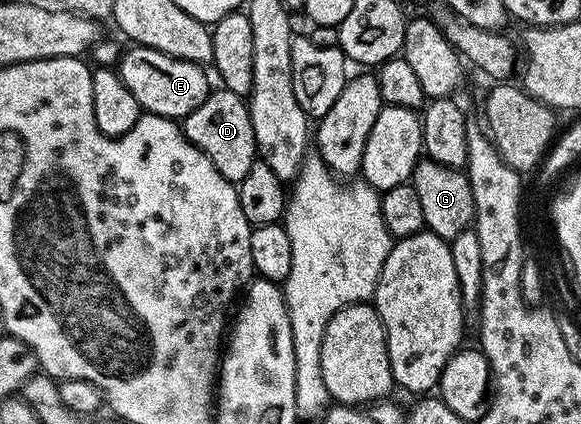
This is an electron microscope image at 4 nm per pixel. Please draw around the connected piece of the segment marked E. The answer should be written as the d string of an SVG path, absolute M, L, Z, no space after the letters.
M135 45L122 54L117 64L119 77L129 87L133 99L137 99L143 113L152 113L172 119L188 117L197 111L213 92L213 84L207 78L208 70L192 61L182 61L144 45Z

